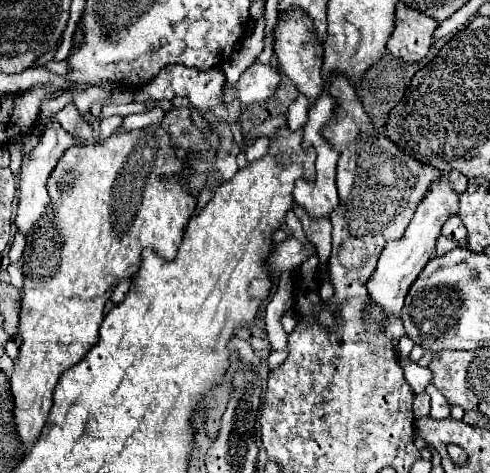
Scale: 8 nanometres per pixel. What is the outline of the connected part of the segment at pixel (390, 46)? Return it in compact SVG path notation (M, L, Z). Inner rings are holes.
M397 3L395 29L387 41L387 51L405 61L419 61L433 45L433 31L437 27L439 23L435 19L405 3Z

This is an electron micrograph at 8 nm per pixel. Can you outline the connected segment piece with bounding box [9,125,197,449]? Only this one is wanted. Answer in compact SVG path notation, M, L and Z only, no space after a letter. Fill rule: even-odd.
M159 127L115 133L101 145L75 145L59 159L47 189L51 195L49 211L39 219L33 233L27 237L23 251L23 301L21 301L21 349L15 367L9 375L13 395L15 431L23 447L29 449L47 421L51 409L51 395L63 371L83 359L83 355L97 343L99 325L105 315L105 303L109 301L115 285L123 279L137 275L141 265L141 251L153 249L161 259L175 259L183 239L183 227L187 225L197 199L183 191L177 175L183 163L173 153L169 135ZM167 175L167 181L159 177Z

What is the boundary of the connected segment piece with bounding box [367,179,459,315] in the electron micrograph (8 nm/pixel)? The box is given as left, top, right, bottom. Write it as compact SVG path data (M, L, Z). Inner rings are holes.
M447 179L435 181L431 185L427 197L419 203L409 227L405 229L405 235L401 239L397 239L397 241L387 243L385 249L381 251L377 267L375 267L373 275L367 281L367 291L369 291L369 299L377 307L381 307L387 315L401 315L403 299L405 299L411 283L417 279L417 275L421 273L425 263L433 257L435 241L441 235L441 225L447 221L449 215L457 213L457 209L459 209L457 205L459 205L459 197L451 189Z

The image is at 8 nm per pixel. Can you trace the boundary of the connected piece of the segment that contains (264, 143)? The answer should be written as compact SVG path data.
M259 137L251 147L247 147L245 155L247 155L247 161L257 161L257 159L263 159L265 153L269 149L269 139L267 137Z

